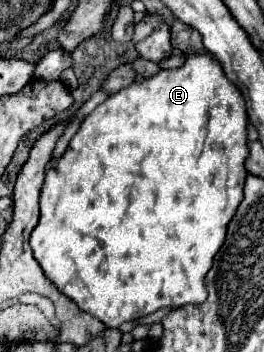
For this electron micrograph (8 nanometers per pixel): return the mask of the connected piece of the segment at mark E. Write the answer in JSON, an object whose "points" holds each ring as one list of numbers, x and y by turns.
{"points":[[210,54,188,56,182,68,160,70,156,76,142,80,140,84,134,82,128,88,122,88,118,94,110,96,106,102,102,102,92,114,88,114,82,120,78,132,68,144,68,150,60,158,58,168,46,172,46,182,42,186,42,196,40,196,40,222,30,236,34,258,42,266,46,278,50,278,50,282,64,296,68,296,82,312,88,312,90,316,102,320,110,328,118,328,128,320,144,318,160,308,180,308,184,304,204,302,208,296,204,286,204,276,210,270,214,254,224,242,226,226,242,200,242,188,246,178,244,160,248,156,246,126,248,126,248,116,244,108,244,98,238,92,238,88,226,78,216,58,212,58]]}

